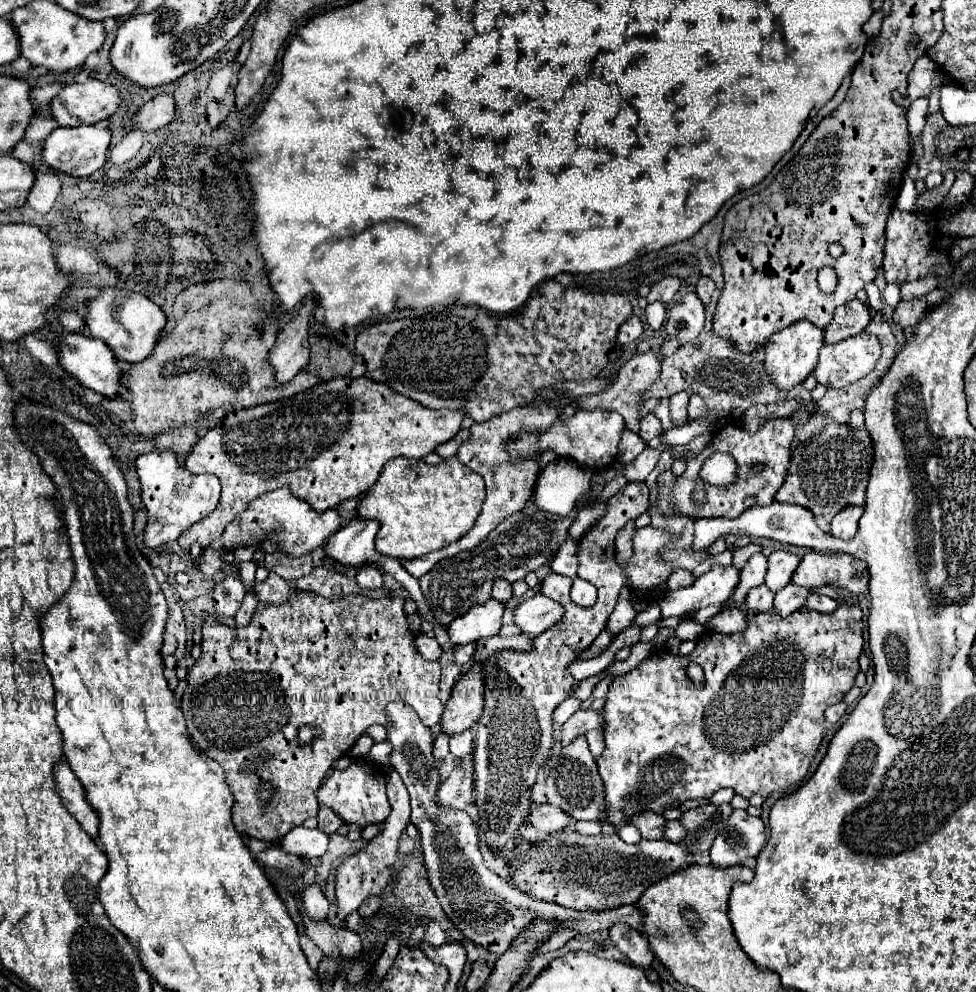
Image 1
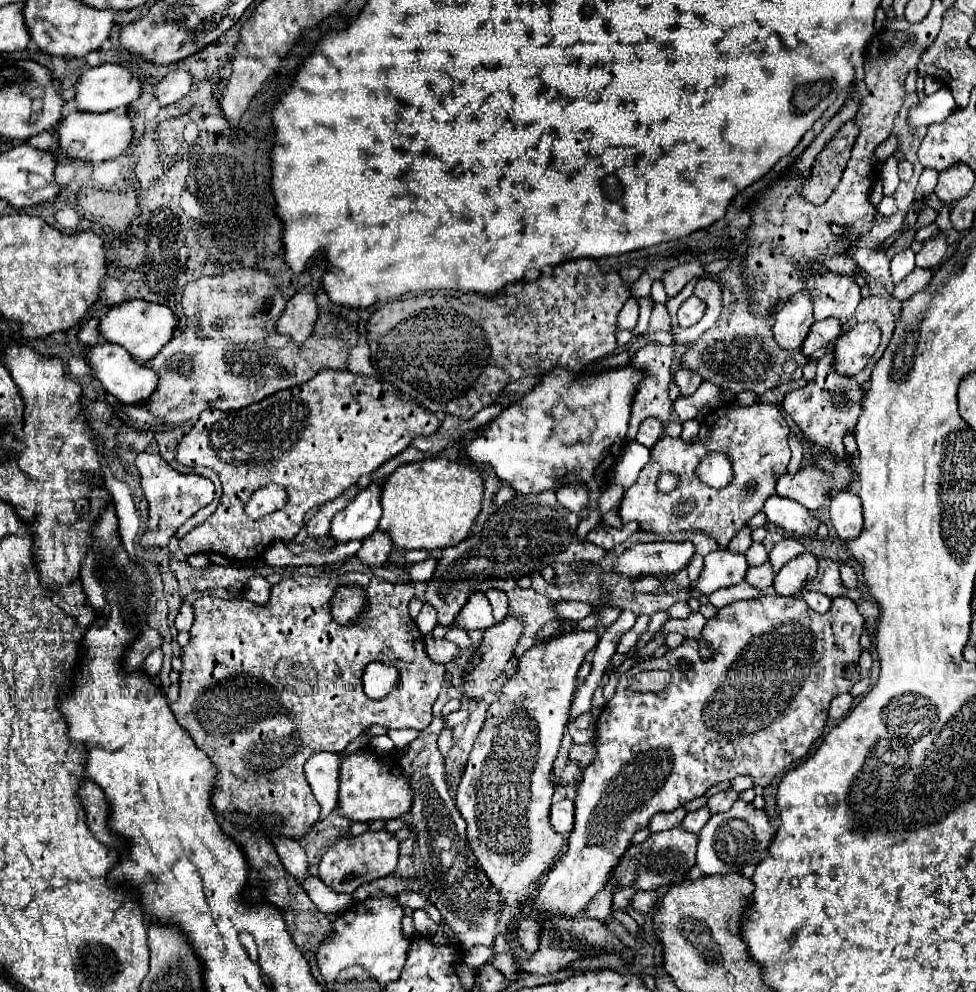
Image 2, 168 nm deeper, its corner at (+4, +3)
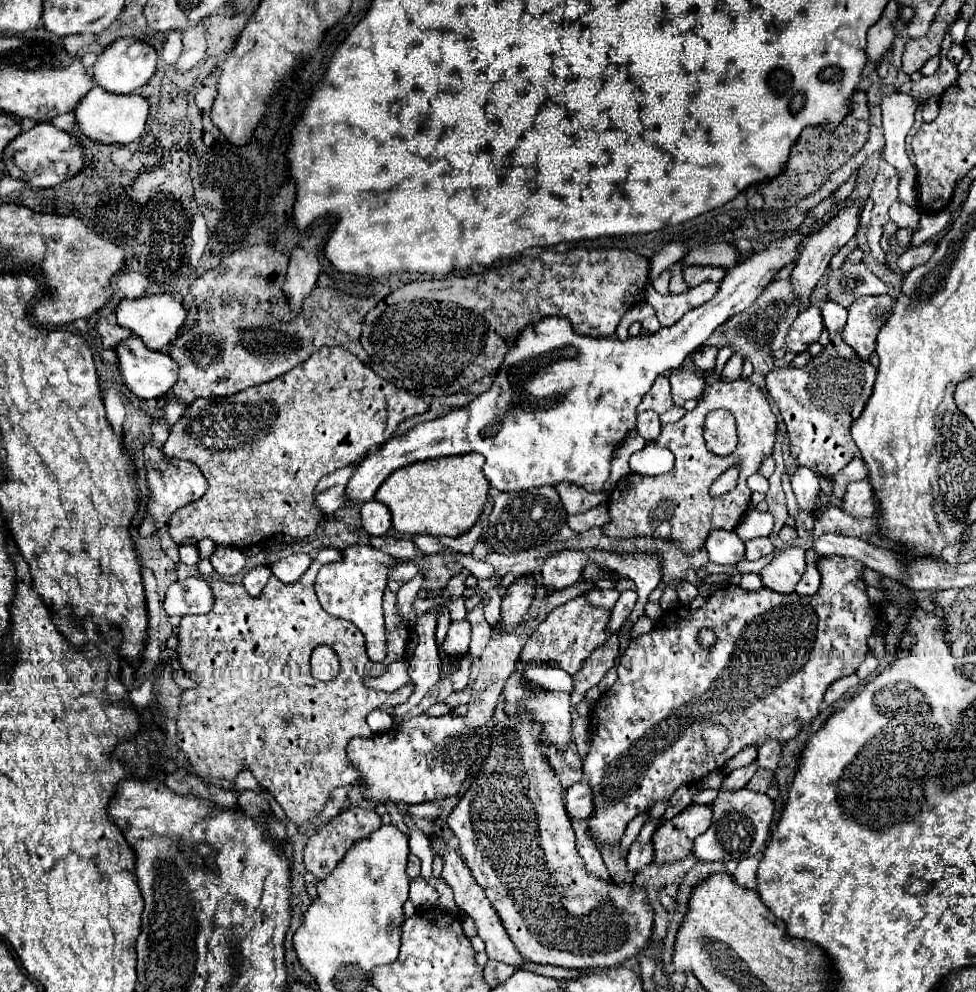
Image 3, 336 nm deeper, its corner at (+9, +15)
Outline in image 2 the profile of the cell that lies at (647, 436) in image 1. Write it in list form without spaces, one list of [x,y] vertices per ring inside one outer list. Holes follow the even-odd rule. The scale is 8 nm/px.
[[[653,417],[649,421],[643,421],[641,427],[639,427],[639,433],[637,433],[637,443],[645,445],[645,447],[653,447],[657,443],[657,439],[661,437],[663,433],[663,425],[661,421],[653,421]]]

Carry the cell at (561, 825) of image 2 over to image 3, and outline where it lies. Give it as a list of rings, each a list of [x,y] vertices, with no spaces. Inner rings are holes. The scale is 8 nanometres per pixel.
[[[576,783],[568,789],[564,803],[572,817],[588,819],[592,815],[592,789],[588,789],[588,783]]]

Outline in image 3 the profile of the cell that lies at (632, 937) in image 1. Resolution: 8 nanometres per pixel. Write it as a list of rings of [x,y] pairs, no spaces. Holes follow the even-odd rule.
[[[646,821],[640,835],[628,849],[628,871],[638,873],[642,867],[652,863],[652,833],[656,831],[660,821]]]

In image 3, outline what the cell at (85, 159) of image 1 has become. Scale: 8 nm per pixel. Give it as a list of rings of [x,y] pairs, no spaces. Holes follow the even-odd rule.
[[[94,85],[88,91],[88,97],[80,101],[74,113],[82,133],[86,133],[90,139],[96,139],[100,143],[130,143],[142,137],[150,113],[150,103],[146,97],[138,93],[116,95],[116,93],[108,93],[106,89],[100,89],[100,85]]]

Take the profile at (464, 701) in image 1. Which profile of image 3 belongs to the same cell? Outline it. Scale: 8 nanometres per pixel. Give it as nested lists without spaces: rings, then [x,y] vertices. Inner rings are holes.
[[[526,575],[526,577],[518,577],[508,589],[506,595],[502,599],[502,619],[500,619],[500,629],[514,629],[516,623],[520,623],[520,617],[526,613],[526,609],[530,607],[532,599],[534,599],[534,591],[536,591],[536,577],[534,575]]]

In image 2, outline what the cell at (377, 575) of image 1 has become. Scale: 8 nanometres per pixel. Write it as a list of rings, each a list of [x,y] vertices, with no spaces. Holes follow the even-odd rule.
[[[375,531],[371,537],[363,539],[361,549],[357,551],[357,559],[365,567],[383,567],[391,549],[393,549],[393,545],[391,545],[389,535]]]

